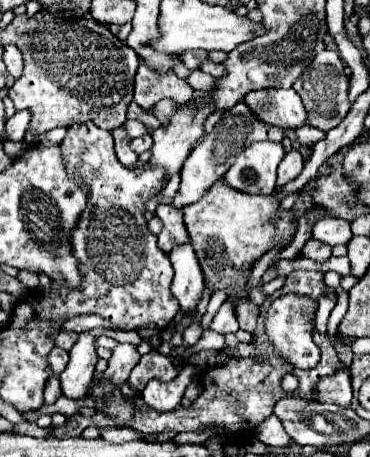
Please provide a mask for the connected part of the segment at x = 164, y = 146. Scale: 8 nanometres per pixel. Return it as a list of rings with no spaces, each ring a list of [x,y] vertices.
[[[206,104],[200,110],[190,108],[184,112],[176,112],[170,124],[162,124],[152,132],[154,144],[150,148],[150,164],[164,168],[164,184],[172,174],[178,174],[182,170],[184,160],[192,152],[198,138],[204,134],[202,124],[212,110],[214,106]]]

